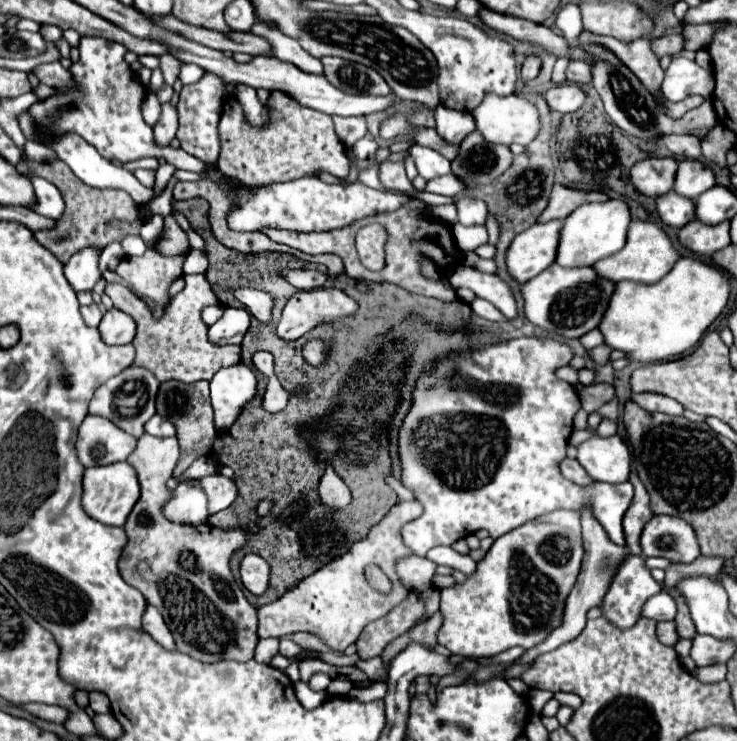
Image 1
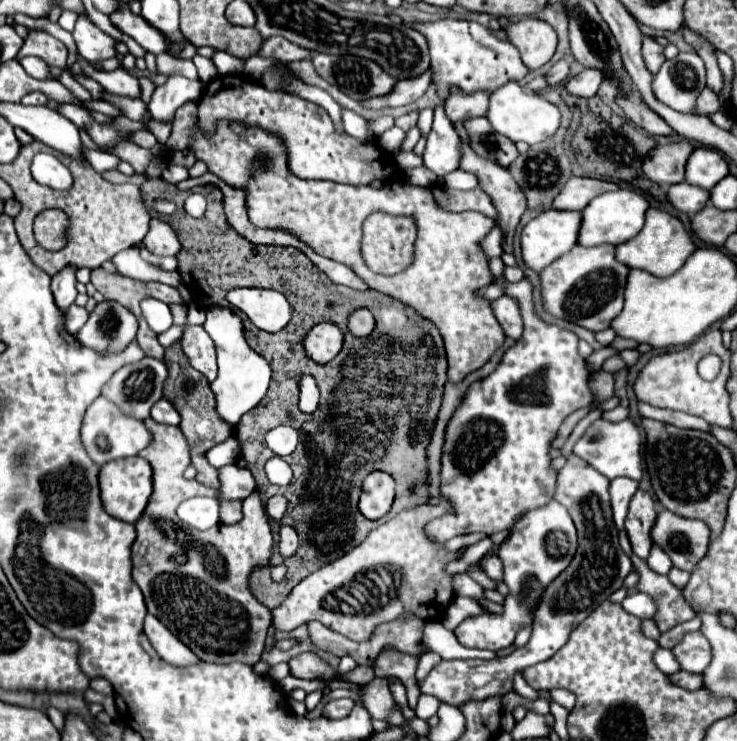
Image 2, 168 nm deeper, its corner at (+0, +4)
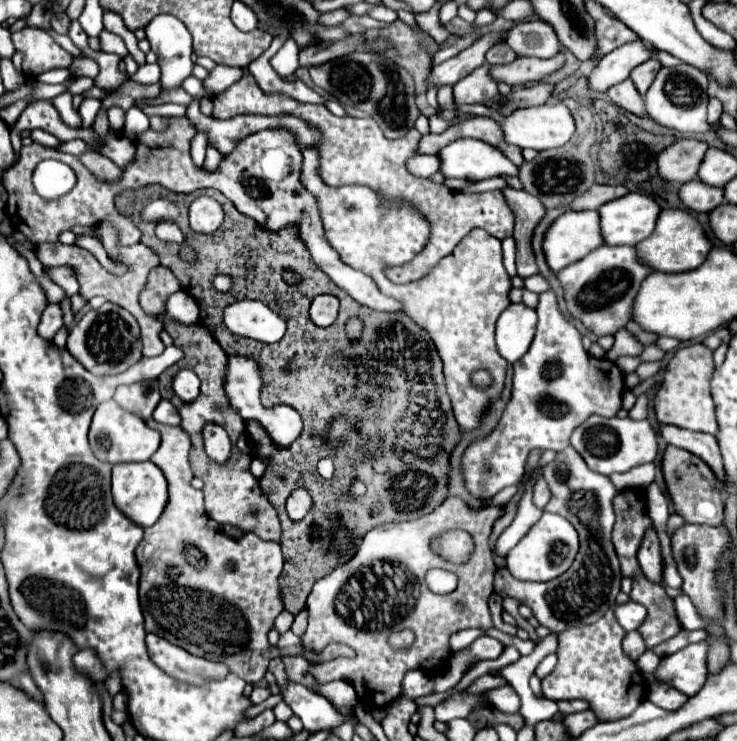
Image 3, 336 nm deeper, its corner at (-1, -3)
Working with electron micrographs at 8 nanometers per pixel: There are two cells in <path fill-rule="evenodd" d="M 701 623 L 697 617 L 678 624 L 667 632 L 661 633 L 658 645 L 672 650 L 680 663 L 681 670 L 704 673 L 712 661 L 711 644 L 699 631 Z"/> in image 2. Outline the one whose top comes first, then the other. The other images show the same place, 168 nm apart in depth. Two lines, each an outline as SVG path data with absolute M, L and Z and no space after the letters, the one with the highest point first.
M697 617L689 620L689 622L678 624L667 632L661 633L660 638L657 640L658 645L661 648L673 650L681 642L681 640L683 640L686 634L689 634L689 632L699 631L700 627L701 623Z
M702 631L689 632L672 650L681 670L704 673L712 661L711 644Z

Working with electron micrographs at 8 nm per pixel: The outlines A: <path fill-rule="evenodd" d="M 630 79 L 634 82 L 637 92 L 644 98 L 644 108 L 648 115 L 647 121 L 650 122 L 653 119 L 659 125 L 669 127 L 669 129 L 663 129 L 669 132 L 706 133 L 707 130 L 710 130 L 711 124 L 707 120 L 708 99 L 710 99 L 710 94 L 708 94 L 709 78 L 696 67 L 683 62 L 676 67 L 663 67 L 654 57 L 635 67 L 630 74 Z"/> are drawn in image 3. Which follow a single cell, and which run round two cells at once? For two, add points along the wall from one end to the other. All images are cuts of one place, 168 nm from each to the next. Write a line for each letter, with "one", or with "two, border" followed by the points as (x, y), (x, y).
A: two, border (662, 66), (655, 73), (652, 83), (643, 97)

